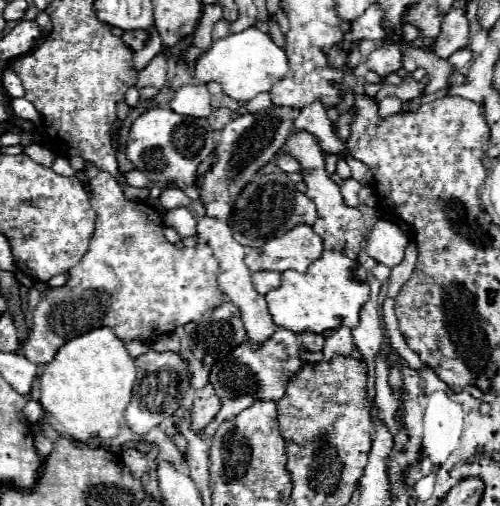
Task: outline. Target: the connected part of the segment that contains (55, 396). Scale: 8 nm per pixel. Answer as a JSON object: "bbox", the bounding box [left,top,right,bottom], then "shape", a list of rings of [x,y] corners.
{"bbox":[40,328,136,442],"shape":[[[96,328],[88,334],[72,338],[66,342],[54,360],[44,366],[40,376],[40,406],[44,410],[44,418],[62,434],[70,436],[78,442],[86,442],[88,438],[114,438],[118,430],[124,426],[124,410],[132,398],[132,386],[136,382],[136,366],[130,358],[124,342],[112,332],[112,328]]]}

